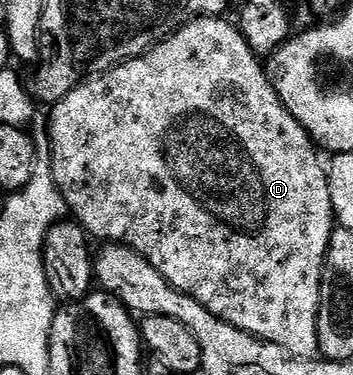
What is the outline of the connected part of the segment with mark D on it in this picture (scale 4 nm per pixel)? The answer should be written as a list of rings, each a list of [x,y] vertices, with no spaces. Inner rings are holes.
[[[224,16],[196,17],[194,21],[188,21],[176,33],[166,37],[163,41],[157,42],[143,56],[133,57],[129,61],[124,61],[121,65],[115,66],[114,69],[109,69],[103,75],[90,76],[88,79],[82,81],[80,85],[76,85],[64,99],[52,106],[50,113],[53,114],[49,117],[47,132],[49,134],[53,178],[63,195],[65,208],[71,214],[72,220],[76,221],[78,225],[82,225],[90,238],[97,239],[97,237],[105,237],[101,239],[109,243],[120,243],[129,249],[133,249],[139,255],[143,255],[143,259],[147,259],[147,263],[151,263],[151,267],[155,267],[155,271],[159,271],[159,275],[163,275],[163,279],[167,279],[167,283],[171,287],[175,287],[181,293],[186,293],[188,297],[195,299],[195,303],[203,303],[203,307],[207,307],[207,311],[211,311],[211,315],[215,315],[219,319],[223,319],[227,323],[239,327],[244,333],[249,333],[253,337],[260,337],[263,341],[270,341],[279,347],[283,347],[293,357],[313,359],[319,353],[317,347],[319,343],[317,320],[319,319],[319,307],[321,306],[321,276],[323,275],[323,267],[325,266],[325,256],[329,250],[329,240],[335,228],[331,191],[329,190],[329,174],[323,161],[321,165],[320,155],[322,156],[322,154],[319,152],[313,138],[310,137],[309,132],[299,123],[299,119],[295,119],[295,115],[291,115],[291,111],[287,111],[287,107],[281,102],[277,92],[274,91],[272,83],[269,82],[269,74],[266,66],[262,64],[257,54],[251,51],[251,47],[246,43],[245,36],[241,34],[240,28],[234,22],[232,25],[231,22],[225,20]]]

